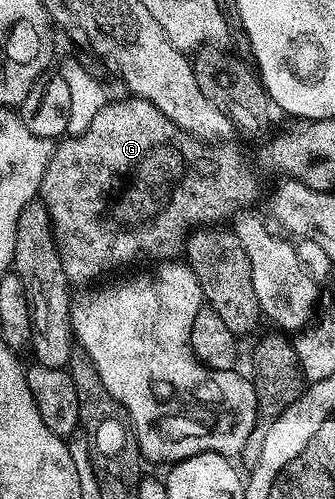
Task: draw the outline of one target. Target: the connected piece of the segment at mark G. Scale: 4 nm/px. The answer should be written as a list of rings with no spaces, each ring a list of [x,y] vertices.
[[[126,95],[123,101],[107,100],[104,108],[96,115],[96,119],[92,119],[88,131],[67,136],[61,144],[55,148],[54,154],[50,156],[50,162],[38,187],[38,197],[40,204],[50,216],[50,226],[54,229],[54,243],[58,248],[60,263],[66,280],[71,286],[86,285],[89,281],[96,280],[101,273],[110,273],[113,269],[122,269],[125,265],[132,264],[133,261],[144,260],[145,257],[154,261],[153,263],[162,263],[167,259],[177,258],[174,256],[185,247],[186,241],[188,245],[188,238],[195,227],[217,226],[219,223],[225,222],[222,221],[225,217],[231,216],[230,218],[233,218],[239,211],[249,210],[246,208],[258,197],[258,181],[254,178],[253,171],[246,166],[246,161],[236,146],[207,143],[203,138],[195,137],[194,134],[181,129],[176,123],[172,123],[172,119],[168,119],[168,115],[164,115],[164,111],[160,111],[151,101],[146,101],[142,97]]]

